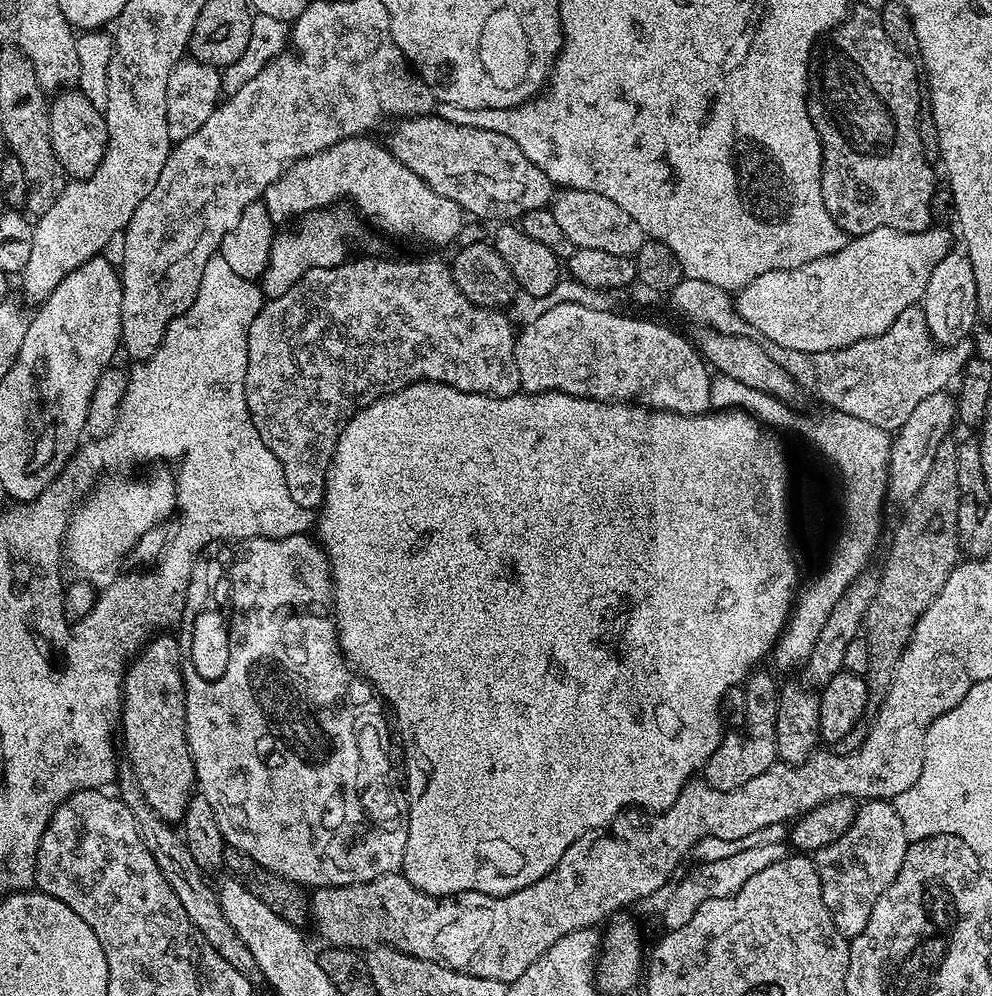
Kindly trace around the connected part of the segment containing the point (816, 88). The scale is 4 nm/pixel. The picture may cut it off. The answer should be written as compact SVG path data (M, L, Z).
M853 3L844 7L844 16L832 27L830 35L823 41L815 58L808 62L808 113L810 122L814 122L814 130L820 139L820 181L822 182L822 202L826 210L830 210L830 218L849 237L855 238L862 234L870 234L870 230L889 228L903 232L924 232L933 223L932 220L932 195L936 192L936 172L924 153L924 144L920 141L920 128L916 119L920 116L922 108L922 80L918 75L918 64L905 49L899 48L890 38L886 38L886 30L880 25L880 14L875 7L868 4Z

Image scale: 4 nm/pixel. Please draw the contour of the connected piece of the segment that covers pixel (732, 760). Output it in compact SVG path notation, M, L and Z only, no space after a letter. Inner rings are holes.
M756 670L749 675L743 685L744 691L744 721L737 732L725 731L720 744L710 754L703 766L702 776L714 790L729 792L738 790L750 782L750 778L758 778L768 767L777 763L776 755L776 701L778 699L778 684L772 681L768 672Z

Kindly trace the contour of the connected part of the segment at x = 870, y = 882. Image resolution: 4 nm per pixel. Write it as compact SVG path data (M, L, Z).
M870 800L857 807L854 822L842 838L816 851L814 859L816 873L822 882L822 898L840 935L851 938L866 930L874 902L878 902L882 890L886 890L886 886L894 882L898 870L902 870L909 843L895 803Z

